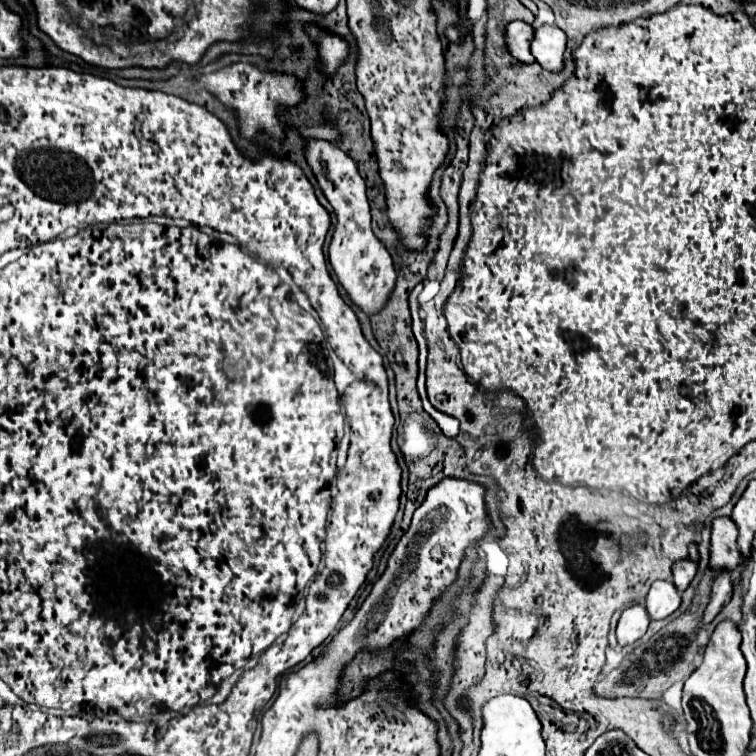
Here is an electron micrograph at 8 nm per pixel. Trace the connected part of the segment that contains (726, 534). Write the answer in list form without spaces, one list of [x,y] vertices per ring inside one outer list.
[[[714,518],[710,538],[710,562],[714,572],[734,570],[740,564],[740,550],[736,548],[736,524],[730,518]]]

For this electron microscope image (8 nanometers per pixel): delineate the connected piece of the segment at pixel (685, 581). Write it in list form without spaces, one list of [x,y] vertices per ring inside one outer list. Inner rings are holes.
[[[680,560],[680,562],[672,564],[674,586],[678,588],[678,592],[684,592],[688,588],[694,574],[696,574],[696,562],[692,562],[692,560]]]

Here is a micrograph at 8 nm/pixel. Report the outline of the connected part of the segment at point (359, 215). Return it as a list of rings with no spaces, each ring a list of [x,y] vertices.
[[[314,138],[306,140],[304,156],[336,214],[336,226],[334,226],[330,248],[328,248],[330,264],[340,284],[348,292],[350,300],[370,316],[386,304],[394,288],[396,272],[394,272],[388,250],[374,236],[370,228],[370,204],[366,198],[366,184],[362,176],[358,174],[354,160],[344,150],[340,150],[338,146],[330,142],[314,140]]]

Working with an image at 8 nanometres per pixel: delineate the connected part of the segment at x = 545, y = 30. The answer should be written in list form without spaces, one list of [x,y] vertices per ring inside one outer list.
[[[542,24],[534,28],[534,40],[530,44],[530,52],[542,68],[550,72],[562,70],[564,50],[566,50],[566,36],[558,26]]]

